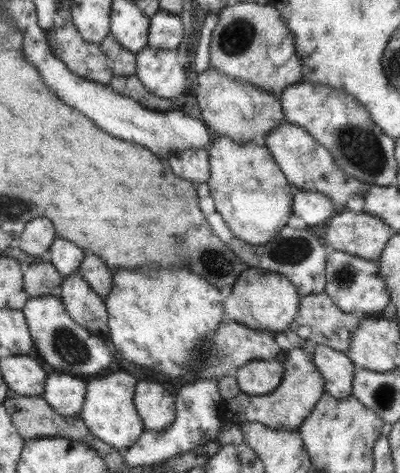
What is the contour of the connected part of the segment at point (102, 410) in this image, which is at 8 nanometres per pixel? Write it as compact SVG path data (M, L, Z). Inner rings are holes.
M115 372L105 378L87 378L85 403L80 416L99 440L124 450L129 448L146 429L134 403L137 378L127 372Z

